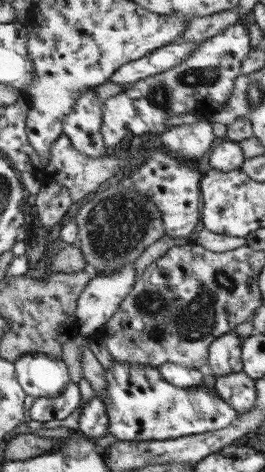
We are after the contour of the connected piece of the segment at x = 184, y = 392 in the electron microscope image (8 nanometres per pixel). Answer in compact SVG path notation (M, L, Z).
M113 357L112 367L106 370L108 382L104 403L109 415L109 433L120 441L151 441L178 439L184 436L198 435L207 432L217 432L217 430L227 429L231 424L235 424L243 414L235 410L216 391L216 388L209 389L202 384L197 388L179 388L171 384L163 375L159 368L142 364L125 364L123 361L115 360Z

